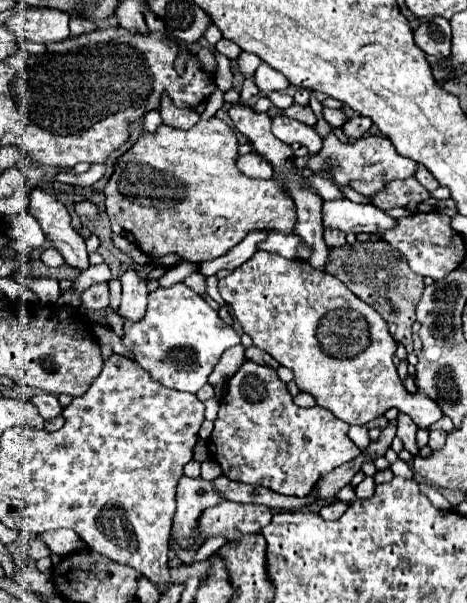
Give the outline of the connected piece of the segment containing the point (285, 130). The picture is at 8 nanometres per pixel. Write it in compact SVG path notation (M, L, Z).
M286 116L272 118L272 132L278 140L282 140L286 144L292 144L292 142L304 144L310 150L310 154L316 154L322 148L322 140L312 126L306 126L298 120L292 120Z

